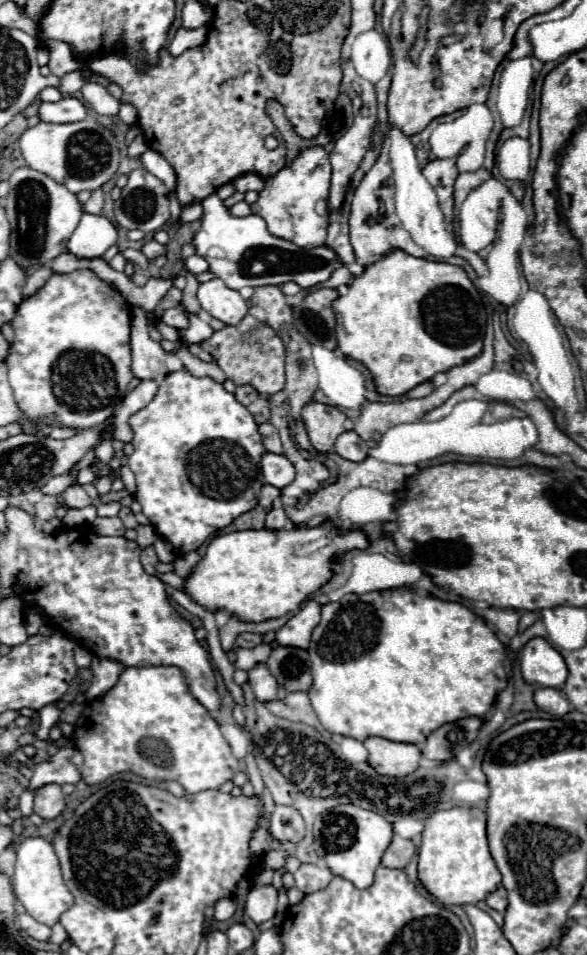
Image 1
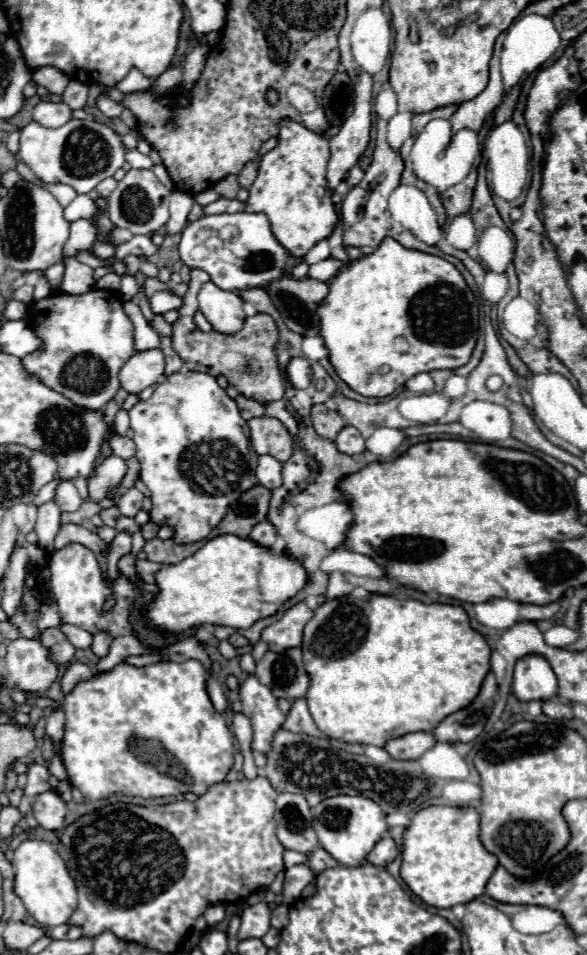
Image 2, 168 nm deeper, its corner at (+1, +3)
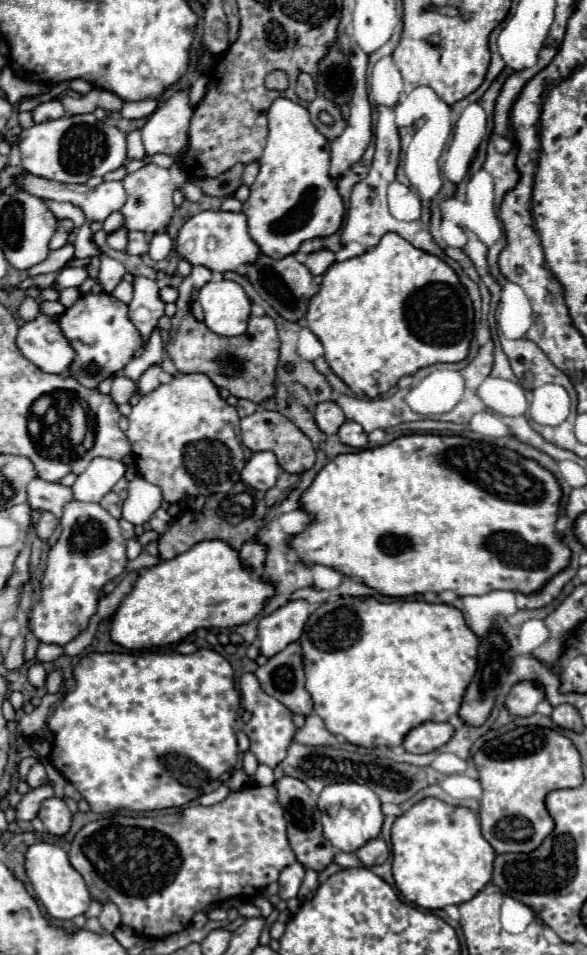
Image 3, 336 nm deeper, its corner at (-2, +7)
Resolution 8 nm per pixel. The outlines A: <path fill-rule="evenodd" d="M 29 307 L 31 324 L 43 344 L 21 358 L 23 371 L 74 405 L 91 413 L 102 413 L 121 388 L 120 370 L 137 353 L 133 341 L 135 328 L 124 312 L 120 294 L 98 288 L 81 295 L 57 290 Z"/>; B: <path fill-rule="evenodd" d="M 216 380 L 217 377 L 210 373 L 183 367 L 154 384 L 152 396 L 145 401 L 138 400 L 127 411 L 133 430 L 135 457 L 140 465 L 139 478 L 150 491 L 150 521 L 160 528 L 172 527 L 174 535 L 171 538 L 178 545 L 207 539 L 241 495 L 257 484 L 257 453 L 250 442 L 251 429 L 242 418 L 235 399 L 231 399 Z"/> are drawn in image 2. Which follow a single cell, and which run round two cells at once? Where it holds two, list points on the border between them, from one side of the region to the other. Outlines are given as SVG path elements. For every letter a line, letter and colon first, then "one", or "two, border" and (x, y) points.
A: one
B: one

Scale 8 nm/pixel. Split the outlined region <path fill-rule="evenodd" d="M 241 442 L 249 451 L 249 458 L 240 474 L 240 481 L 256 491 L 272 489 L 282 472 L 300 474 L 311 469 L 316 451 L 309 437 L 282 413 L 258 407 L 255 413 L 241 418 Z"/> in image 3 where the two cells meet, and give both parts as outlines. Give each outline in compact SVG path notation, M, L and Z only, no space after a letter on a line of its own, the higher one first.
M258 407L255 413L241 418L240 422L241 442L249 453L261 451L274 453L282 472L286 473L300 474L313 467L316 460L313 443L297 425L286 416L283 416L282 413Z
M252 452L241 471L240 481L256 491L266 492L275 486L281 473L282 469L274 453Z

